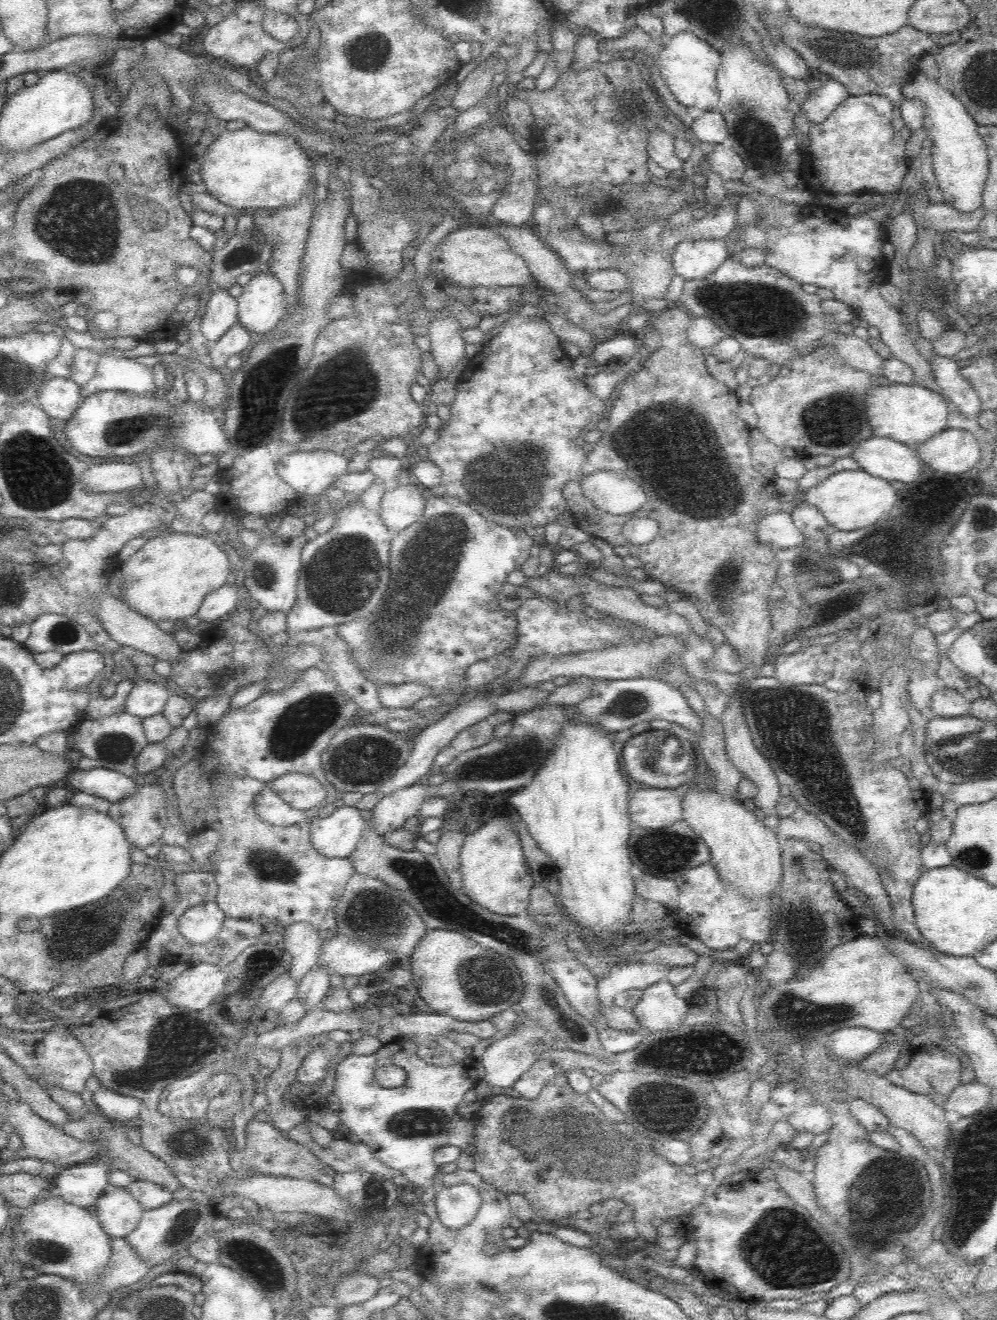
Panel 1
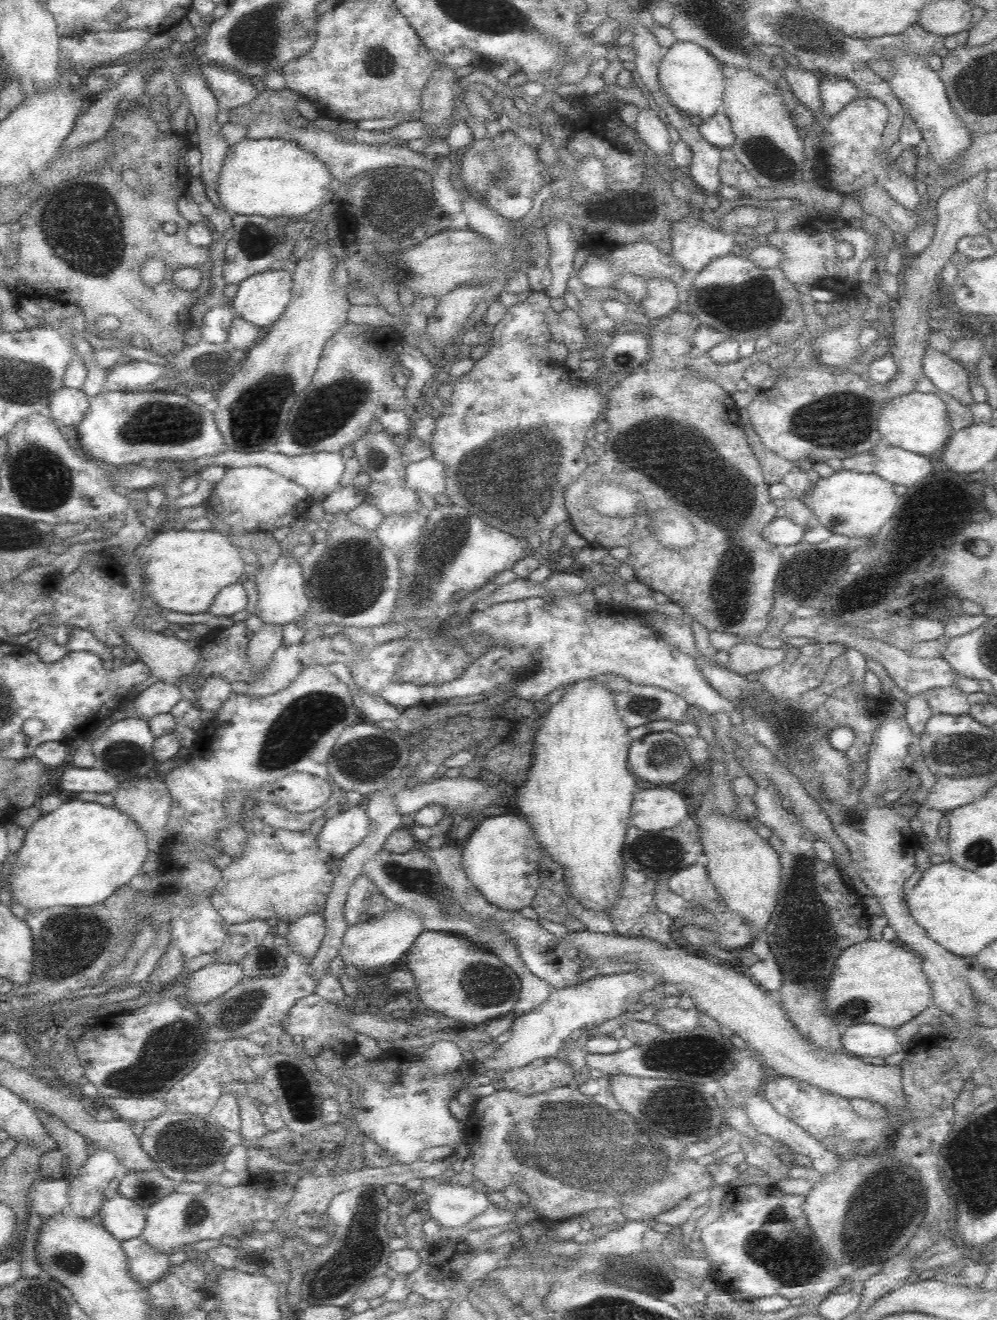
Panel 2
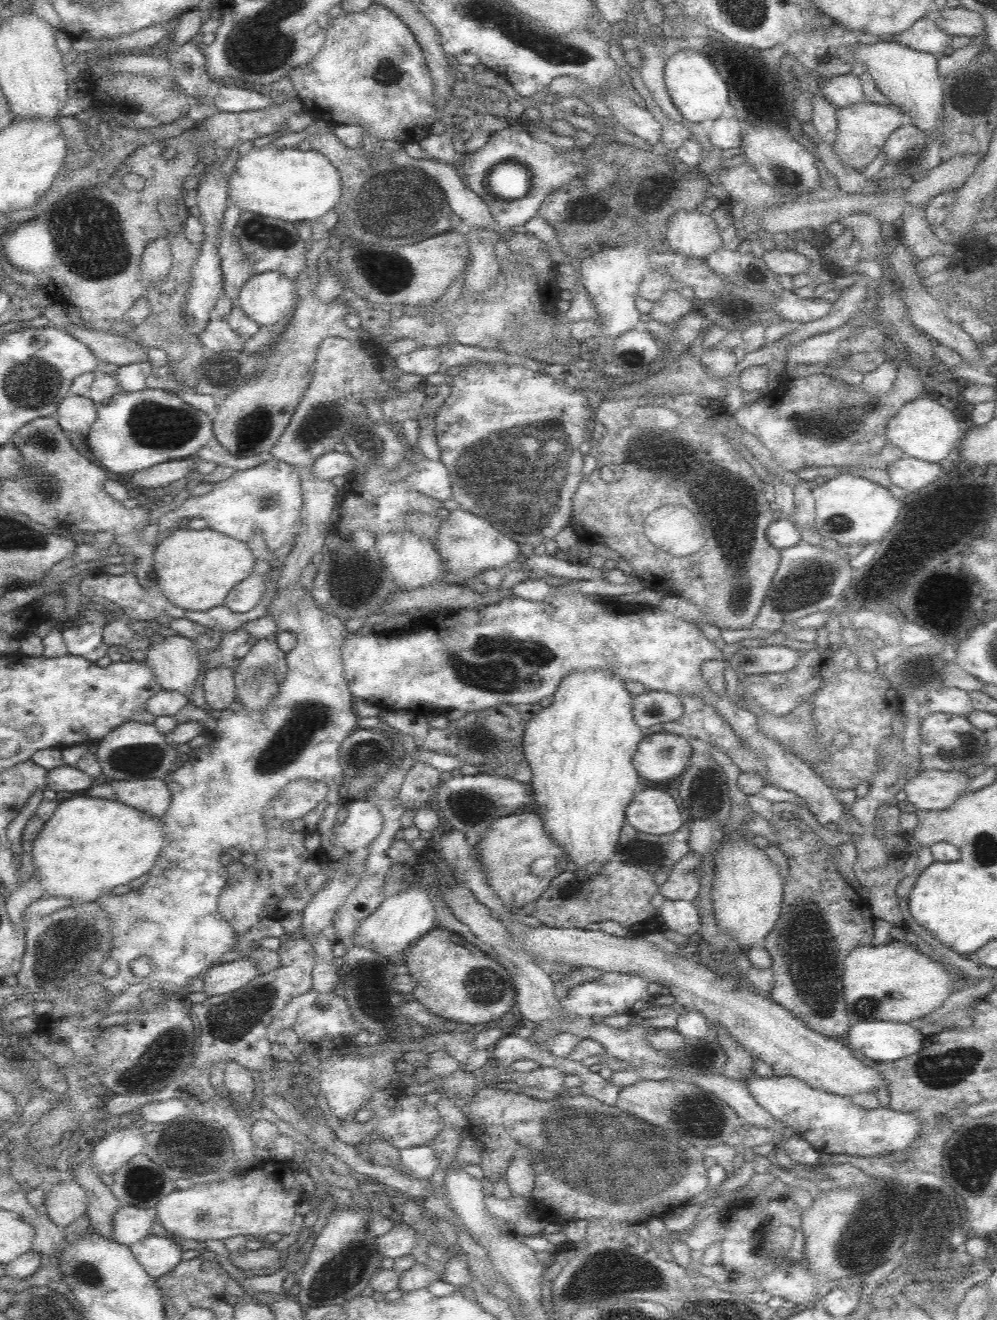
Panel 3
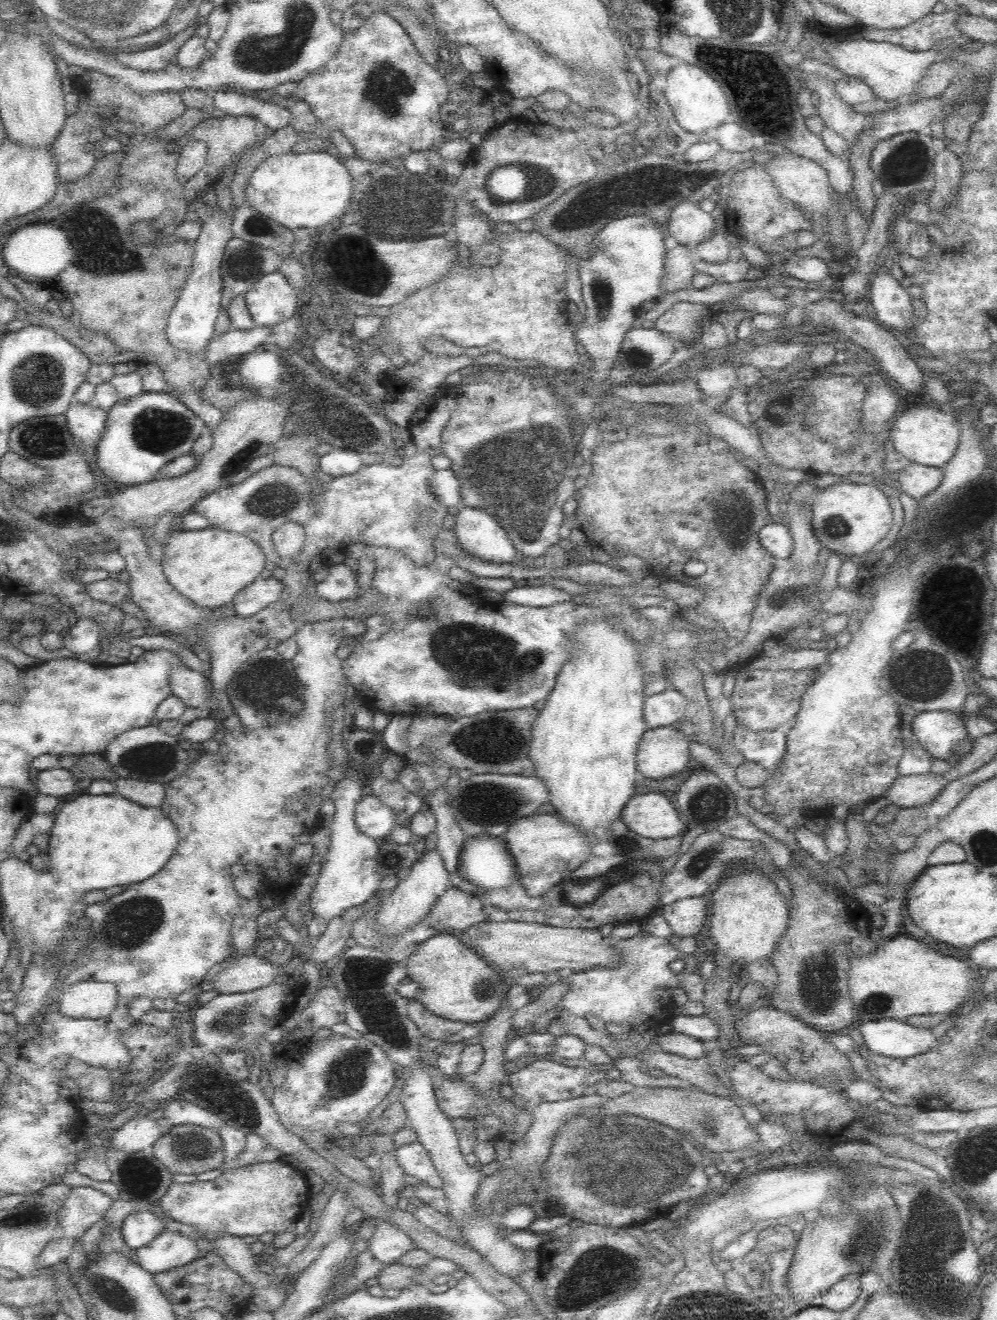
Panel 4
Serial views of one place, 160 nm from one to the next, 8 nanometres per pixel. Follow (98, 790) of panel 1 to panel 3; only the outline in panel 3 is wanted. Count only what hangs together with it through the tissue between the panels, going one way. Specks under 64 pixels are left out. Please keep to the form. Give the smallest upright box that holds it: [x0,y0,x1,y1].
[47,764,100,792]

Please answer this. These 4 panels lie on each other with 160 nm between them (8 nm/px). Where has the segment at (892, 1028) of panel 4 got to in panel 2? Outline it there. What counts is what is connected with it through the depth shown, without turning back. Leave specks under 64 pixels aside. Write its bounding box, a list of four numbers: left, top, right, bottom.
[841,1023,911,1058]

